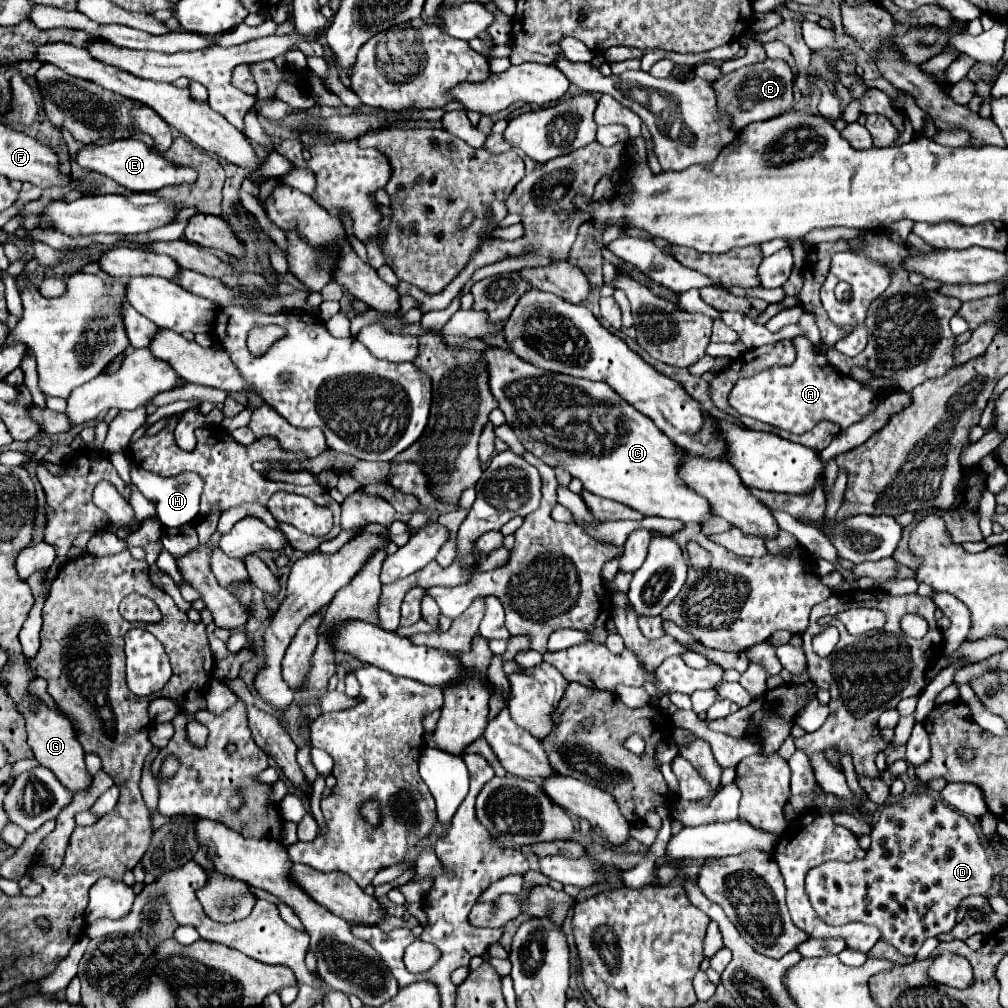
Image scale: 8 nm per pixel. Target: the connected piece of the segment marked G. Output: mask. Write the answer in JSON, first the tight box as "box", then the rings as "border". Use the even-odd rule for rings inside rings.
{"box":[18,701,92,793],"border":[[[38,701],[38,713],[28,713],[26,705],[18,707],[20,713],[24,713],[26,717],[26,729],[28,729],[28,745],[34,751],[36,761],[50,769],[58,781],[72,793],[80,793],[80,791],[88,791],[92,785],[92,775],[86,769],[84,763],[84,749],[72,729],[72,723],[66,717],[60,717],[56,711],[48,709],[42,701]]]}

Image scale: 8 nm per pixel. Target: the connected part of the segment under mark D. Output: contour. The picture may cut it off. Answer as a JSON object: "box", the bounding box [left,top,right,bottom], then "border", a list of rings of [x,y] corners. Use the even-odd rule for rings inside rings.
{"box":[806,793,994,955],"border":[[[928,793],[902,795],[896,803],[880,811],[878,823],[872,827],[872,849],[864,859],[852,863],[830,861],[812,869],[806,877],[806,889],[816,913],[828,925],[844,925],[848,921],[864,921],[876,925],[882,939],[904,955],[916,955],[924,939],[946,933],[956,925],[956,907],[968,895],[990,895],[994,885],[992,865],[980,843],[976,827],[956,809],[936,801]]]}

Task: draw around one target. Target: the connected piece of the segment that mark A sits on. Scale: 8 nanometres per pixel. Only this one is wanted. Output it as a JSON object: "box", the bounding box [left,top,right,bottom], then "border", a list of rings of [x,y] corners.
{"box":[728,337,876,435],"border":[[[796,337],[796,347],[798,357],[792,365],[774,365],[752,377],[738,379],[728,395],[728,401],[740,415],[758,419],[794,435],[802,435],[814,429],[820,421],[834,421],[840,429],[848,429],[876,407],[876,395],[870,389],[864,389],[858,381],[832,369],[824,353],[816,351],[806,337]]]}

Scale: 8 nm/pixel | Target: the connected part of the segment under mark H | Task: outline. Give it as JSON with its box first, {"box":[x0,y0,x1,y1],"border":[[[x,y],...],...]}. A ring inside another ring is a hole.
{"box":[130,465,202,527],"border":[[[132,465],[130,469],[132,483],[142,491],[144,497],[156,501],[156,513],[164,527],[182,527],[186,523],[192,523],[200,515],[200,493],[202,493],[202,481],[194,473],[182,473],[180,477],[156,477],[154,473],[148,473],[146,469]]]}

